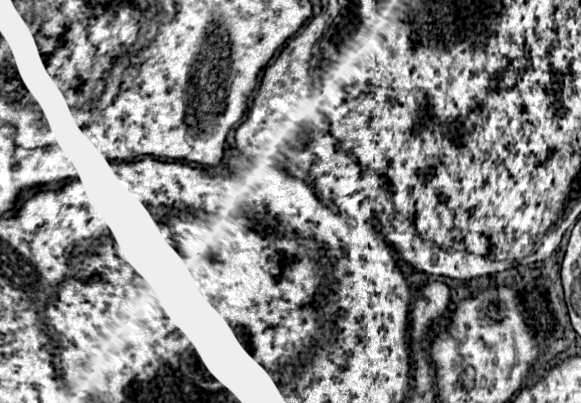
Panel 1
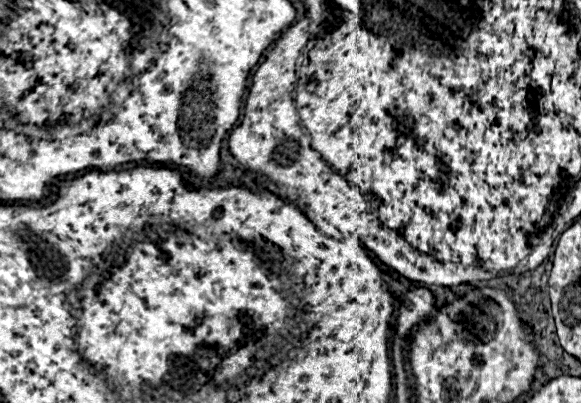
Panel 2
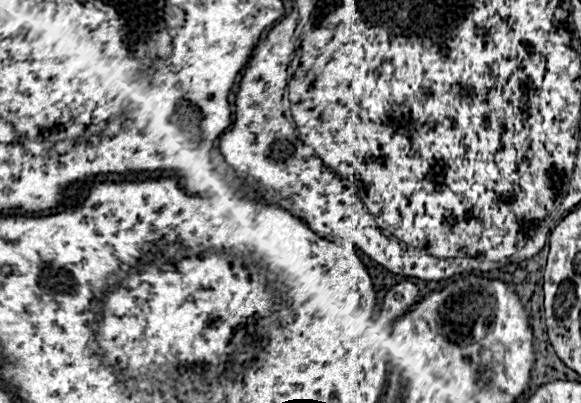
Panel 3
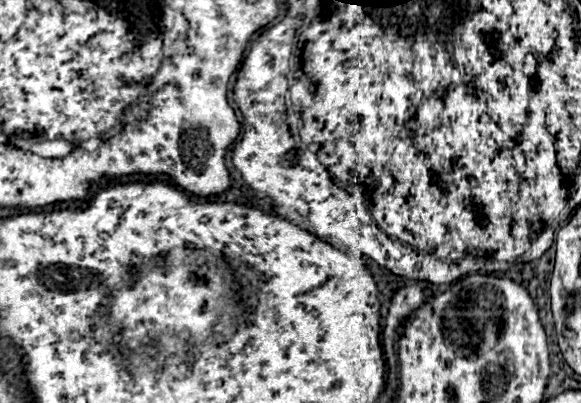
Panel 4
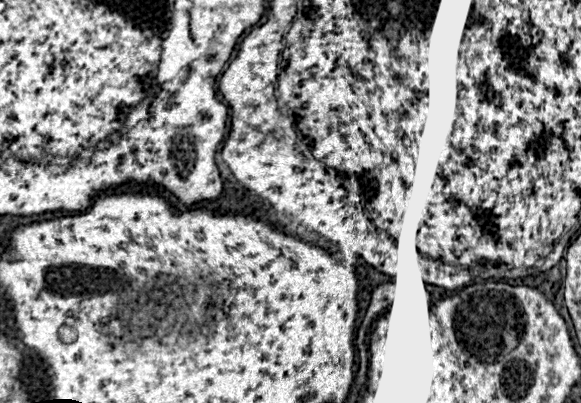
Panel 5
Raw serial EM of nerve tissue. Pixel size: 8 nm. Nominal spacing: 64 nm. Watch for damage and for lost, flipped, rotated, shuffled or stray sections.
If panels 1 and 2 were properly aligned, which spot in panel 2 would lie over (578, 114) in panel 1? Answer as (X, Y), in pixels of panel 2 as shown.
(553, 133)

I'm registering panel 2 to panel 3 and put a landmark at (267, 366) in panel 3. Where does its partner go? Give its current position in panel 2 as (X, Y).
(263, 363)

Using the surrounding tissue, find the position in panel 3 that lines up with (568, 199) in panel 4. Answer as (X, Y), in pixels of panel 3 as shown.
(559, 202)

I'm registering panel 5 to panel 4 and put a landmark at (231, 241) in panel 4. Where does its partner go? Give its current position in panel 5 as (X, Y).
(222, 244)

